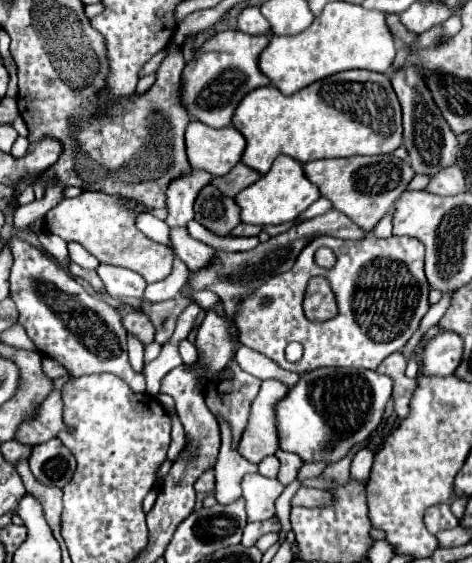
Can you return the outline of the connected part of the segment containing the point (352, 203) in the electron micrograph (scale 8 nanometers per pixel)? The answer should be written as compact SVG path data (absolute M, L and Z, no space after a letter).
M374 155L374 157L346 157L346 159L320 159L304 165L306 177L320 187L322 197L334 203L334 209L346 213L354 223L370 232L374 225L386 215L392 203L408 189L414 177L412 167L394 155Z

